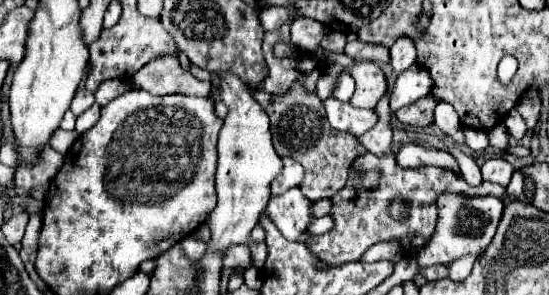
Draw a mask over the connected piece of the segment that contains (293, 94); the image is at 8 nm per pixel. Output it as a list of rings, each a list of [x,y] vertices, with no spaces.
[[[299,82],[289,88],[289,92],[281,96],[273,96],[267,92],[257,92],[253,98],[265,108],[265,112],[271,118],[271,134],[273,134],[273,146],[279,156],[291,156],[305,168],[305,178],[301,180],[301,192],[311,202],[331,198],[337,194],[345,182],[349,166],[365,148],[357,142],[353,134],[337,132],[329,126],[325,108],[317,94],[305,90]]]

